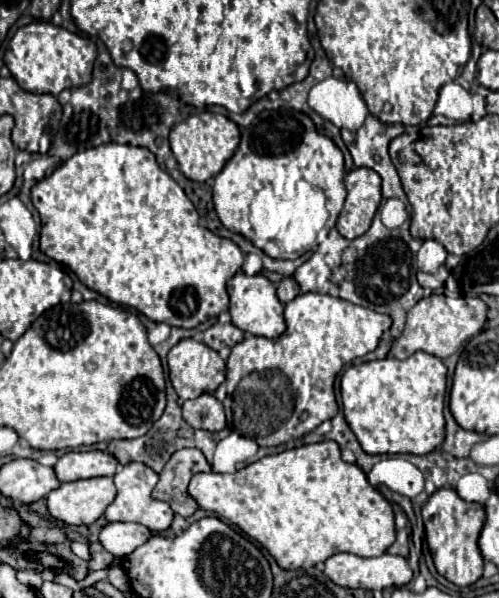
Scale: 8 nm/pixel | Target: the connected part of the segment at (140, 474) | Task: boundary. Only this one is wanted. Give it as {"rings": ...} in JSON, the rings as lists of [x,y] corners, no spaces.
{"rings":[[[145,464],[123,466],[123,470],[115,474],[117,498],[105,510],[107,522],[137,522],[147,526],[151,532],[165,532],[173,522],[173,510],[169,508],[169,504],[151,498],[155,484],[157,484],[157,474],[151,468],[145,468]]]}

